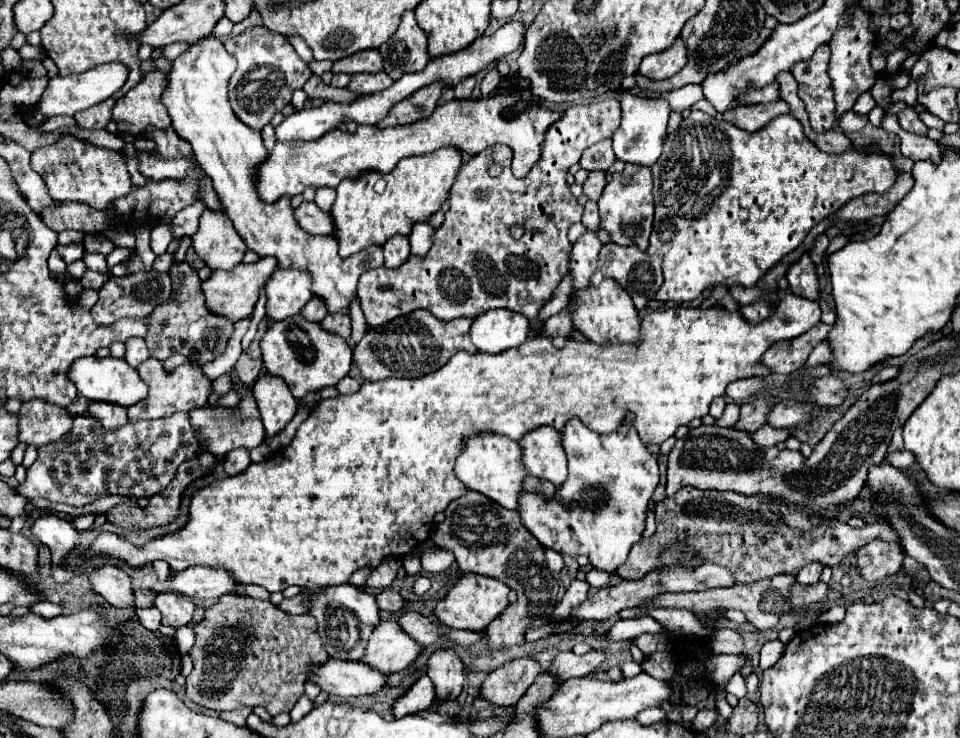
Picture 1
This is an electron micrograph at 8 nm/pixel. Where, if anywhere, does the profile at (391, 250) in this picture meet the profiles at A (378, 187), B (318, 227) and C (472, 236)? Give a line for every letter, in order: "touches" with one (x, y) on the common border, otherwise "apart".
A: touches (393, 236)
B: apart
C: touches (396, 267)

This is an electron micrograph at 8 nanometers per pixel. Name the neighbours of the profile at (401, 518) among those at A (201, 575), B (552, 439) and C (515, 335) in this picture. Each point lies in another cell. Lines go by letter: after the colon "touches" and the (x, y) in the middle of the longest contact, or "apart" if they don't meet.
A: touches (210, 566)
B: touches (539, 428)
C: touches (505, 350)

